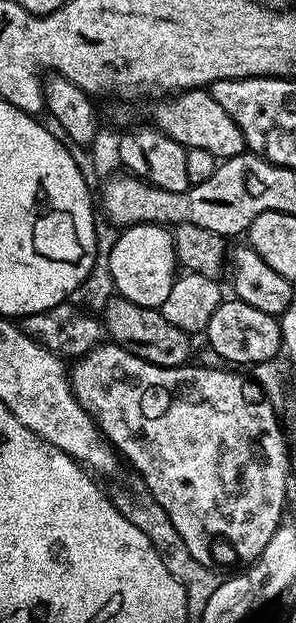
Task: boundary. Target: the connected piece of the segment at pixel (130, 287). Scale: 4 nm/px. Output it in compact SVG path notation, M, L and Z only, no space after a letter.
M154 222L137 226L125 226L116 235L116 243L110 252L110 276L114 276L116 294L134 304L159 307L170 296L178 277L176 245L172 230Z

